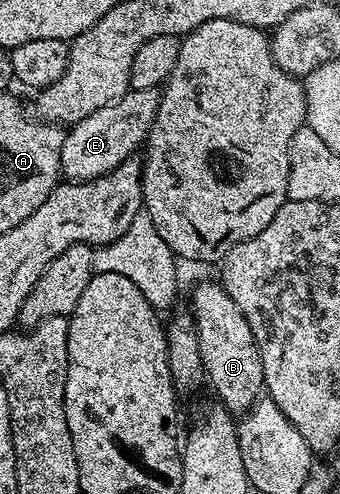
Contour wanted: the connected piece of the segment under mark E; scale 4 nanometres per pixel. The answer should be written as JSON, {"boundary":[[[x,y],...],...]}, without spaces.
{"boundary":[[[134,89],[106,107],[98,107],[94,115],[77,121],[67,130],[62,143],[60,172],[69,182],[89,181],[106,175],[133,156],[136,148],[143,146],[148,139],[154,119],[160,106],[160,89]]]}

